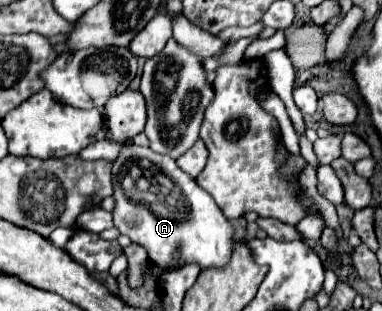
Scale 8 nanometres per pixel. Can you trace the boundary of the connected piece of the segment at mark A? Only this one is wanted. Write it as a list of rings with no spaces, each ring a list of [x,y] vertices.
[[[126,141],[120,155],[112,161],[112,185],[116,207],[114,225],[134,243],[148,249],[148,255],[160,267],[174,267],[174,253],[182,255],[180,265],[198,263],[200,269],[224,267],[234,247],[234,229],[216,201],[194,177],[184,173],[172,157],[154,153],[150,147],[138,147]]]

